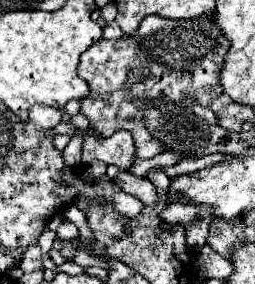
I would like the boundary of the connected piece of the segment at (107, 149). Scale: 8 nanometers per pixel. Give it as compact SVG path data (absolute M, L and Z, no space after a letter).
M117 131L109 139L95 139L93 135L85 135L83 143L83 163L89 161L105 161L109 165L117 165L121 171L129 171L135 161L135 145L129 131Z

